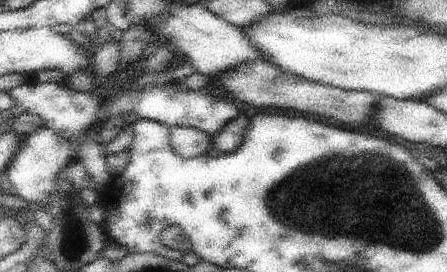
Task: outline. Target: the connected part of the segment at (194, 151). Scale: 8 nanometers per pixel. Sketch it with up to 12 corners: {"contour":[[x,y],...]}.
{"contour":[[171,126],[171,145],[185,159],[206,155],[213,137]]}

